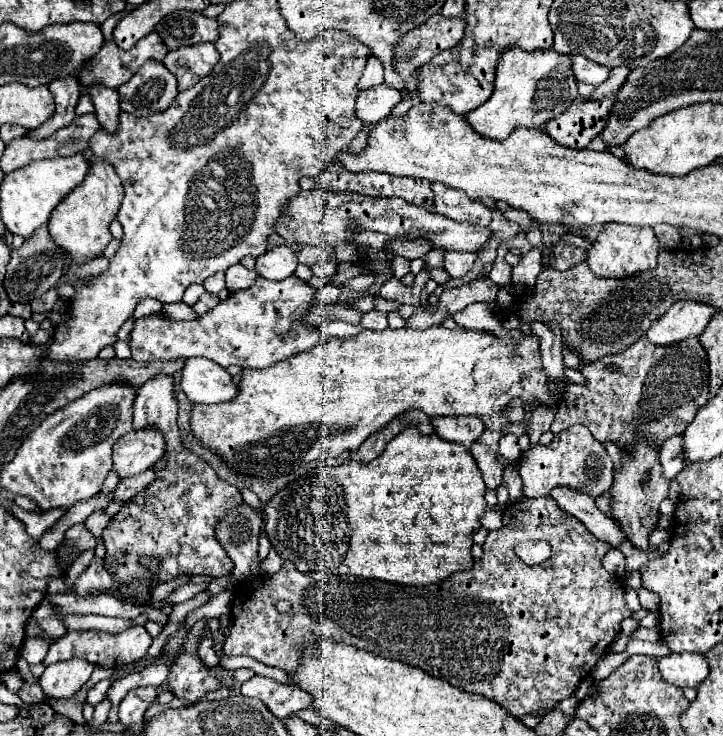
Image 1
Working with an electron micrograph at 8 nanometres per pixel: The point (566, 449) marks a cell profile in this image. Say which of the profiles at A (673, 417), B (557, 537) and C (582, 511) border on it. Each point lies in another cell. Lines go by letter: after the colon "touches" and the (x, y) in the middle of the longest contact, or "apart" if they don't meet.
A: touches (585, 427)
B: touches (536, 498)
C: touches (573, 489)

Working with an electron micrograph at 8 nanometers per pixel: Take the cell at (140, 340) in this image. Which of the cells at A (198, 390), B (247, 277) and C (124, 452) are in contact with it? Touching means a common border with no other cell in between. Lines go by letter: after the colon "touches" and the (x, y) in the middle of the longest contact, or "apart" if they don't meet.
A: touches (209, 359)
B: touches (248, 287)
C: apart

